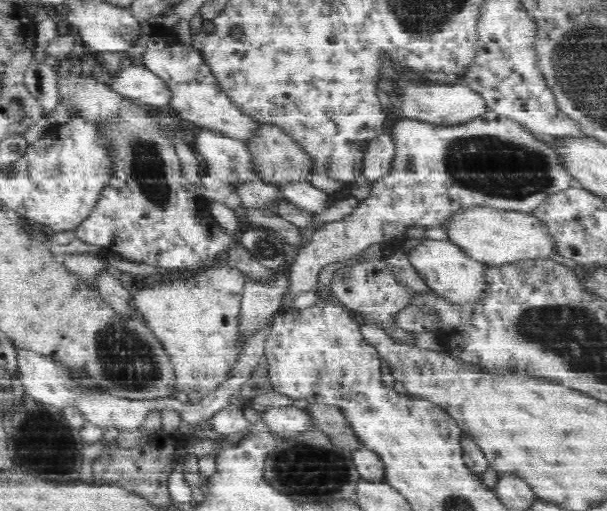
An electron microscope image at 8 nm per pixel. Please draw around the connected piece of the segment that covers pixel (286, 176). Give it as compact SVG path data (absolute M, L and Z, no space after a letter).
M261 123L260 136L247 142L250 145L250 151L256 155L256 169L263 177L262 182L284 186L306 181L317 173L314 171L314 164L316 164L314 154L278 123Z

